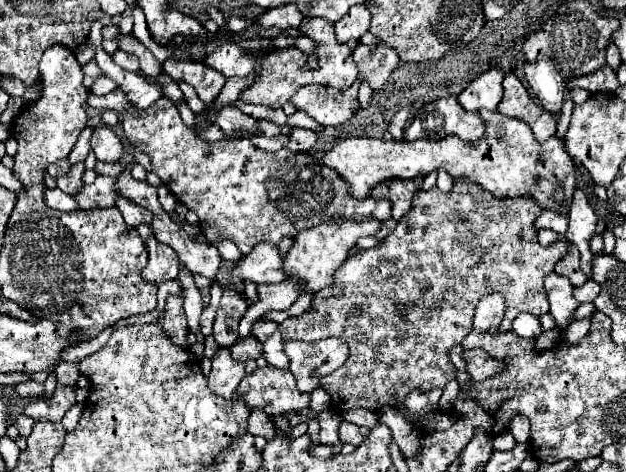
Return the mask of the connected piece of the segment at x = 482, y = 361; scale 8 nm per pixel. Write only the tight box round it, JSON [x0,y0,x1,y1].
[463,349,509,381]

